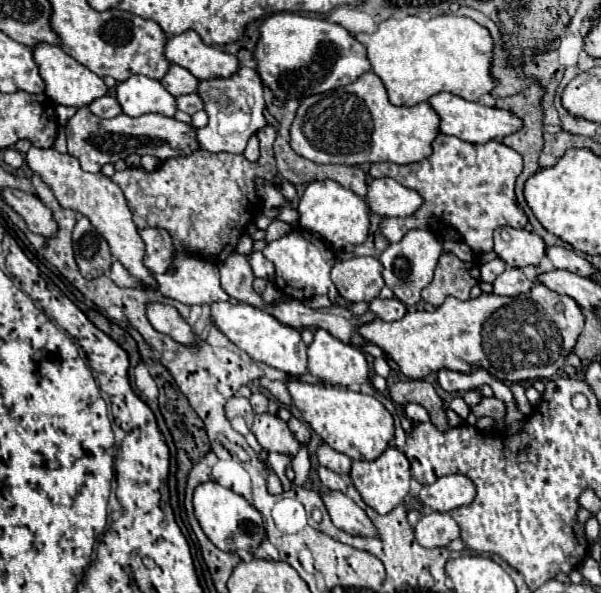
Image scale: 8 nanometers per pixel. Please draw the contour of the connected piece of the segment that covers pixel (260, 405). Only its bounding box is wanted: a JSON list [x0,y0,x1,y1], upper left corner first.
[250,392,268,414]

